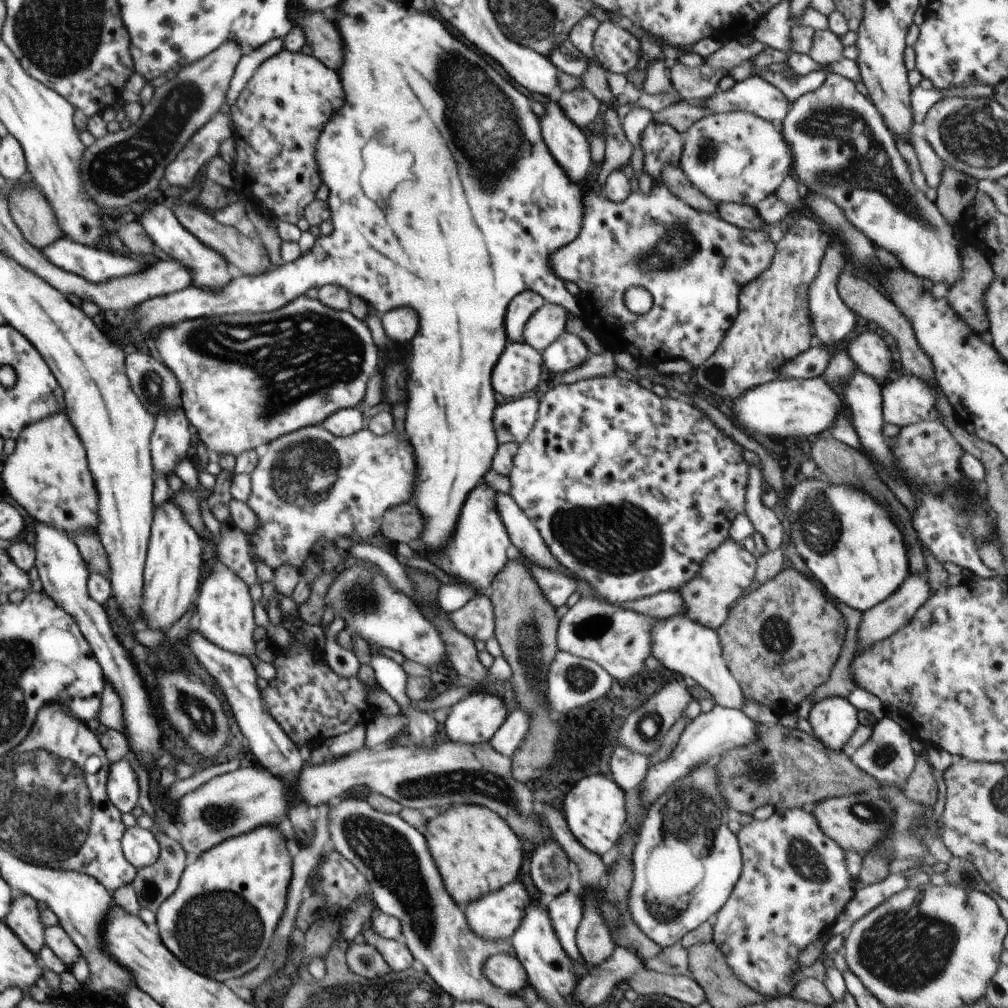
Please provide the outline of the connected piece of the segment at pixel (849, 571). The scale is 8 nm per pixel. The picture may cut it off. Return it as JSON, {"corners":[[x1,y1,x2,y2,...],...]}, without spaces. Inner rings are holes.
{"corners":[[825,477,806,478,792,488,785,504,787,518,792,522,792,541,798,555,810,572,824,584,828,594,832,594,842,604,848,604,860,612,870,610,896,592,908,578,909,562,902,532,890,520,888,512,868,494,864,494,864,490,858,490,849,483,836,485]]}

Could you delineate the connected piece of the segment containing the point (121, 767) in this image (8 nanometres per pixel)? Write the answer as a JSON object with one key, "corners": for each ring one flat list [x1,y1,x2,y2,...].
{"corners":[[129,756,109,764,110,777,107,779,107,794,112,804,121,813,132,812,139,806,140,784,136,770,130,764]]}

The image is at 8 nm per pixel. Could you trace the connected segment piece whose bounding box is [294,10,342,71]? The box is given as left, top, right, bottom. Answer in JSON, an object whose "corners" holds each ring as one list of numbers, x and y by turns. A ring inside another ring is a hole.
{"corners":[[296,10,294,21,304,30,312,54,330,70,338,70,342,64,342,36,325,13]]}

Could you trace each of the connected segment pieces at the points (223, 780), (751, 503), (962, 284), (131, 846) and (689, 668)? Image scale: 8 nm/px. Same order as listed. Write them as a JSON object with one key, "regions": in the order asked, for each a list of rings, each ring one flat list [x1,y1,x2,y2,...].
{"regions":[[[242,766,201,784,178,800,172,816,174,828,180,834,180,846,188,854,200,855,226,839,248,834,262,826,280,824,284,817,288,818,288,790,278,778,272,778,270,772,254,766]],[[750,465,744,511,755,530,764,538,769,550,773,551,781,548,780,546,784,542,784,532,776,512,762,503,762,494,765,492,762,490,762,486,764,486,762,482,764,482,763,472,758,466]],[[964,244,960,251,962,254,962,274,960,274,960,280,952,288,949,288,947,292,948,304,960,316,960,320,966,322,972,328,972,332,976,332,982,340,991,342,992,335,988,332,984,292,986,292,986,288,990,286,990,282,995,278,994,270,992,270,989,260,974,245]],[[138,825,127,829,122,844,124,856,135,865,136,869,154,864,160,852,153,831]],[[687,615,672,616,666,620,656,619,652,628,652,656,672,672,683,676,683,680,693,678,700,687,712,694,716,705,740,710,742,704,748,702,740,684,736,682,724,662,717,631,692,622]]]}

